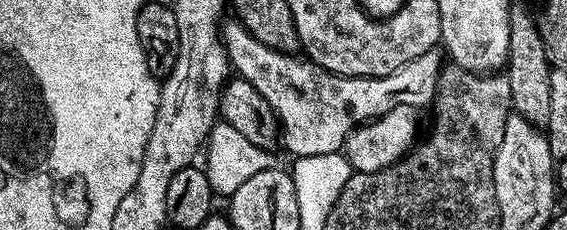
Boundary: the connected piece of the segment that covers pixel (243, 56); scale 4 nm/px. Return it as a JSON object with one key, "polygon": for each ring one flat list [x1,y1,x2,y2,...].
{"polygon":[[240,21,232,22,226,22,221,27,221,41,225,45,230,68,240,78,251,81,251,85,255,85,255,89,259,89,263,101,267,101,267,105,271,105,271,109,277,114,280,146,282,148,285,146,290,151,290,156,302,159,323,153,338,153,344,148,345,141,355,125,368,123,370,119,377,119,383,113,389,113,399,105,411,105,423,109,423,106,425,108,430,106,436,99,437,84,443,70,438,50,428,51,422,57,417,57,415,61,409,61,395,73,384,75,381,78,363,75,347,77,331,73,300,54,271,49,267,45,263,45,263,41,255,41,253,34]]}

